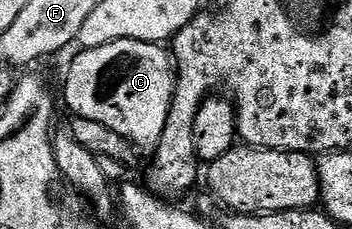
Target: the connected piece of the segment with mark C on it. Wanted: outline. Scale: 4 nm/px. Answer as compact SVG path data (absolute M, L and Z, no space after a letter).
M119 39L103 47L81 49L78 54L65 77L65 101L70 114L111 127L138 150L156 149L177 86L177 70L170 50L156 41Z

